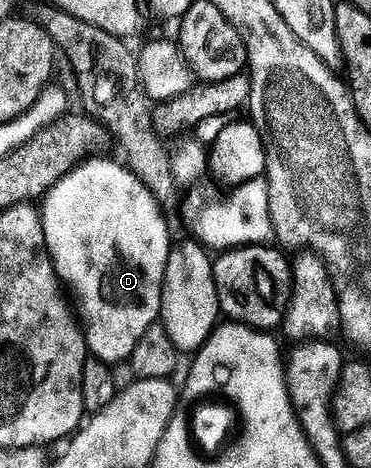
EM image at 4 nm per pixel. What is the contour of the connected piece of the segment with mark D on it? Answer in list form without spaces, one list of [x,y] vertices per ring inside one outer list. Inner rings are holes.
[[[89,158],[79,163],[73,171],[66,173],[50,189],[48,196],[44,197],[44,204],[45,208],[43,207],[41,212],[41,221],[45,227],[45,241],[49,247],[49,257],[53,259],[53,265],[62,285],[68,289],[71,296],[71,291],[73,291],[74,297],[72,296],[72,299],[75,301],[75,308],[79,313],[80,323],[83,325],[83,339],[88,351],[96,359],[102,360],[110,366],[117,366],[120,360],[128,361],[132,357],[135,346],[139,346],[139,338],[143,338],[143,334],[147,334],[147,330],[152,324],[158,323],[161,315],[161,299],[163,298],[163,286],[165,285],[165,263],[169,260],[170,249],[168,247],[157,249],[151,241],[141,240],[141,236],[153,236],[157,232],[157,227],[162,227],[163,217],[160,206],[148,189],[141,184],[139,178],[133,176],[124,164],[118,163],[113,158]]]

